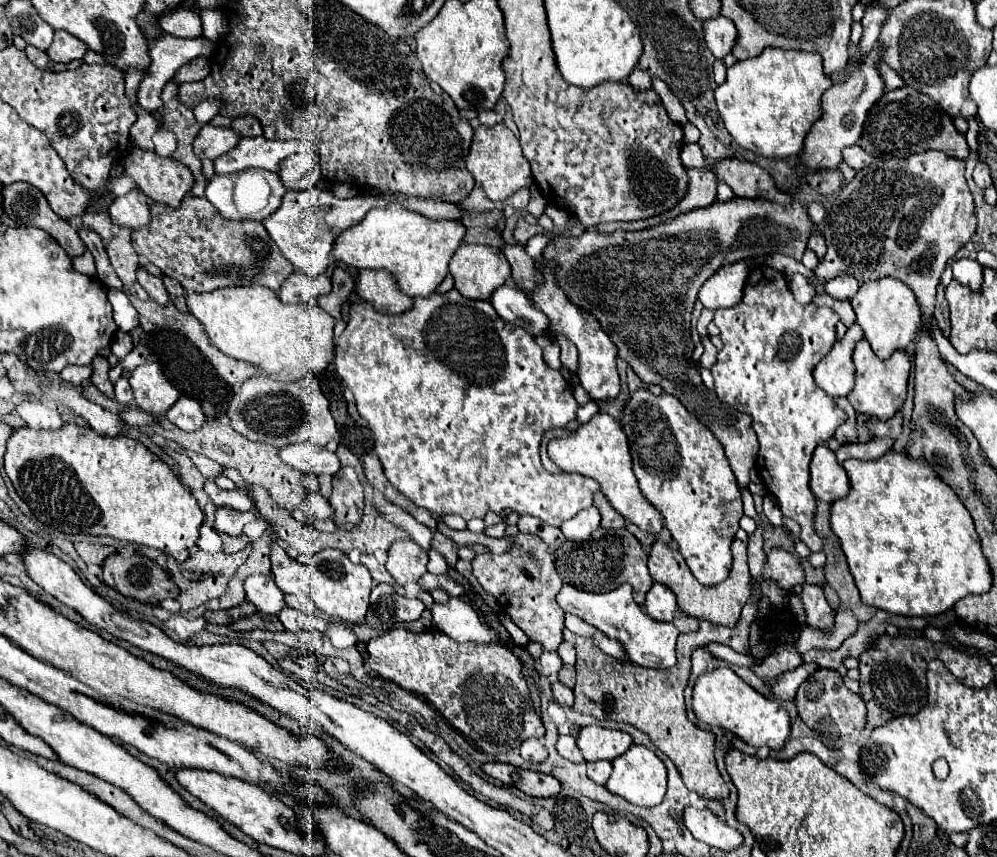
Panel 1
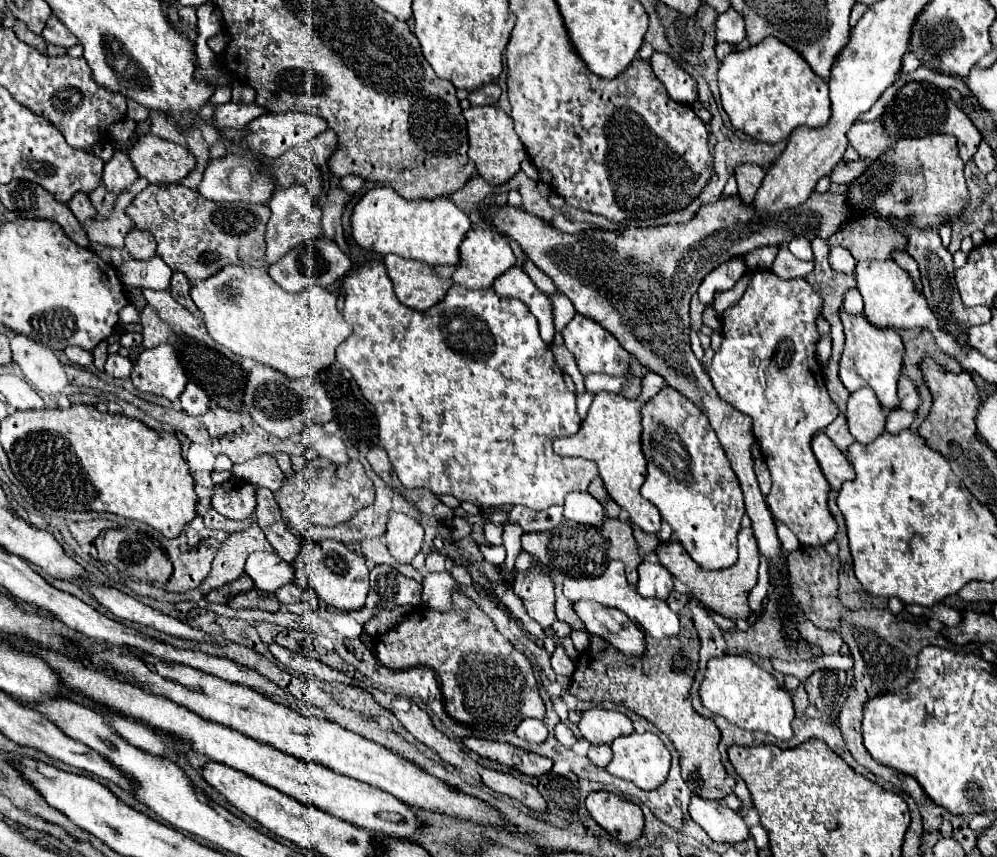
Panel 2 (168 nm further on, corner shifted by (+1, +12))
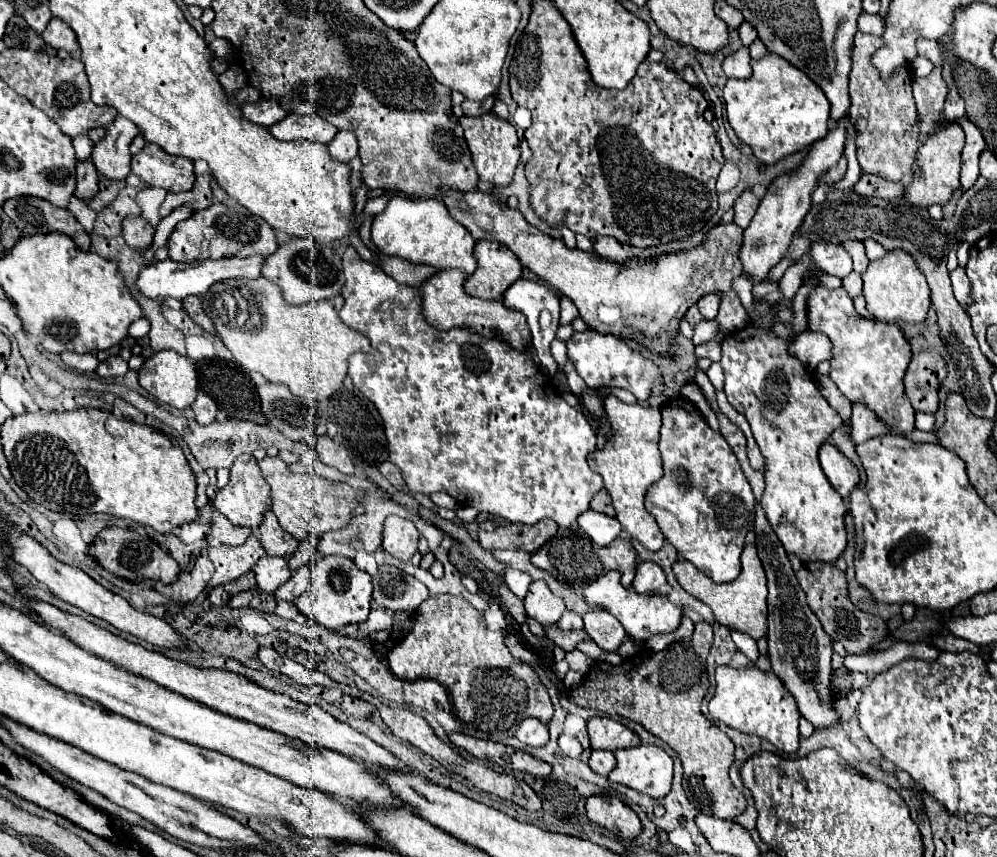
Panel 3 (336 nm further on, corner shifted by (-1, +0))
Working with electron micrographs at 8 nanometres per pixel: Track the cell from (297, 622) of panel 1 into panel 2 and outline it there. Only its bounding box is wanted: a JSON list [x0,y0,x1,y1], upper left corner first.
[276,582,302,604]

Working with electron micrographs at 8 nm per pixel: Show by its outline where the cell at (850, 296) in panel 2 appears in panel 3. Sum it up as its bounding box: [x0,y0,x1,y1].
[842,272,862,296]

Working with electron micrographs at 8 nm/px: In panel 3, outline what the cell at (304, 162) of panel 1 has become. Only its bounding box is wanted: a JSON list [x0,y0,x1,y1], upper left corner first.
[328,132,358,162]

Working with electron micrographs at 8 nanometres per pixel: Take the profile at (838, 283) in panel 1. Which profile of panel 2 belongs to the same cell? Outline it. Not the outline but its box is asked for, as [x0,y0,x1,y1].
[828,246,856,274]

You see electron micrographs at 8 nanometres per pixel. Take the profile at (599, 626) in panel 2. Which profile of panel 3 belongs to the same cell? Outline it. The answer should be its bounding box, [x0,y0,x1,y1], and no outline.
[584,610,626,652]

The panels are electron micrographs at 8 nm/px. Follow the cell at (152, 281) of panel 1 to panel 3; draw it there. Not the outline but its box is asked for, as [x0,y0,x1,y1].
[122,216,154,250]

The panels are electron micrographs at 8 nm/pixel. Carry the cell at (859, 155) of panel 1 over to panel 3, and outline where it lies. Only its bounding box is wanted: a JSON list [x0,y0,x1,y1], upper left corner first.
[850,32,920,182]

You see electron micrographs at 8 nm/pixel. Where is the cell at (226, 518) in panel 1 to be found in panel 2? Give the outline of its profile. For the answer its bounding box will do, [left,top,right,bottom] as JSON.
[212,478,256,520]

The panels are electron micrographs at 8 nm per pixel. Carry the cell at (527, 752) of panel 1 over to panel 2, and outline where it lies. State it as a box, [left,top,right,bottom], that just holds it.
[516,718,548,742]

